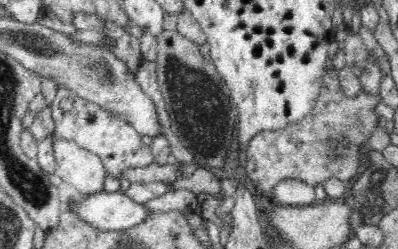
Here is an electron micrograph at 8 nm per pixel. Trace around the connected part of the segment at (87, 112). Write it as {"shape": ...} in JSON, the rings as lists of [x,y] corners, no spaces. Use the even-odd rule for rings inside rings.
{"shape":[[[59,87],[51,104],[55,131],[53,137],[75,142],[78,147],[95,153],[104,164],[109,175],[119,178],[125,167],[145,167],[157,162],[149,146],[143,143],[143,137],[137,130],[124,119],[97,104],[93,104],[82,96],[69,90],[67,87]],[[63,99],[71,99],[73,107],[63,111],[59,105],[63,105]]]}

